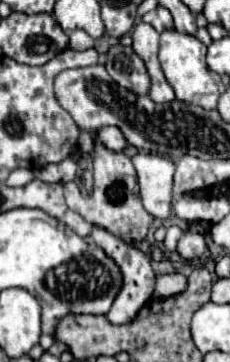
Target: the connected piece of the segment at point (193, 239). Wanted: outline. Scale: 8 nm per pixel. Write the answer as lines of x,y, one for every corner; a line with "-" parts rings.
191,229
183,235
183,239
181,239
179,245
177,245
177,253
179,253
183,259
187,259
187,261
199,259
205,249
207,249
207,245
205,245
203,235
197,233
197,231
191,231

